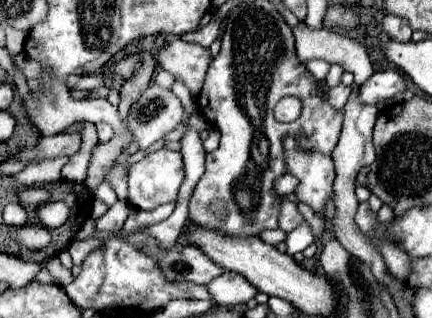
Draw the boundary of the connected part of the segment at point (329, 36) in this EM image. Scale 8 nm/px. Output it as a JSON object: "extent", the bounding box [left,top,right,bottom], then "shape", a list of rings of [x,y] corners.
{"extent":[293,24,373,86],"shape":[[[299,24],[299,28],[295,28],[293,34],[297,58],[301,62],[311,58],[321,58],[329,64],[337,62],[355,76],[355,86],[365,84],[373,76],[369,54],[357,40],[323,28],[311,30],[305,24]]]}

